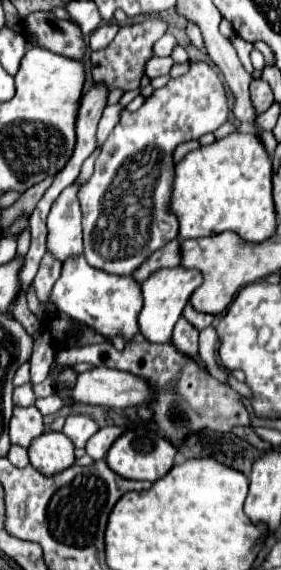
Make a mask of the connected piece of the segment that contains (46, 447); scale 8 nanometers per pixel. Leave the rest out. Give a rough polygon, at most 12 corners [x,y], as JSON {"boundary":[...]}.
{"boundary":[[46,431],[28,449],[30,463],[56,475],[74,463],[64,433]]}

